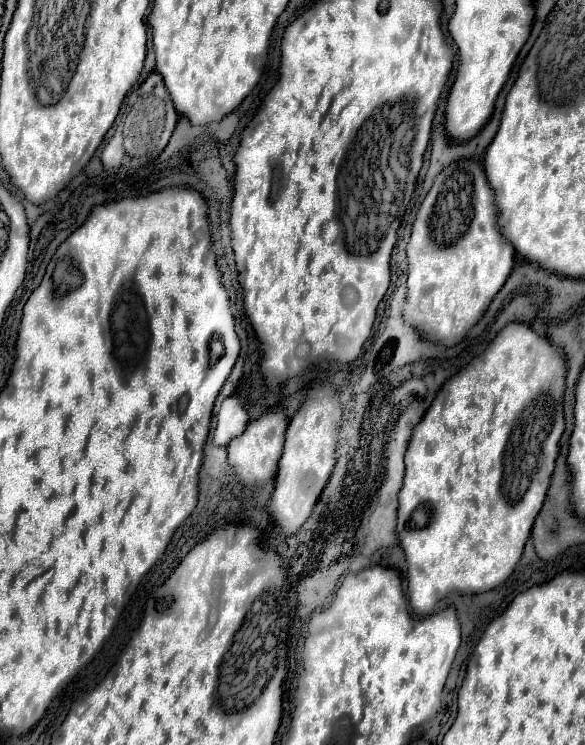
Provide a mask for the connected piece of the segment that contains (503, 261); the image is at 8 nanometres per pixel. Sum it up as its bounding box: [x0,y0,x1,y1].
[403,159,515,347]

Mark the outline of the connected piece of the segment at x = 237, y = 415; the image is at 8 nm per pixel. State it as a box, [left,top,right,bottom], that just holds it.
[213,395,249,447]

